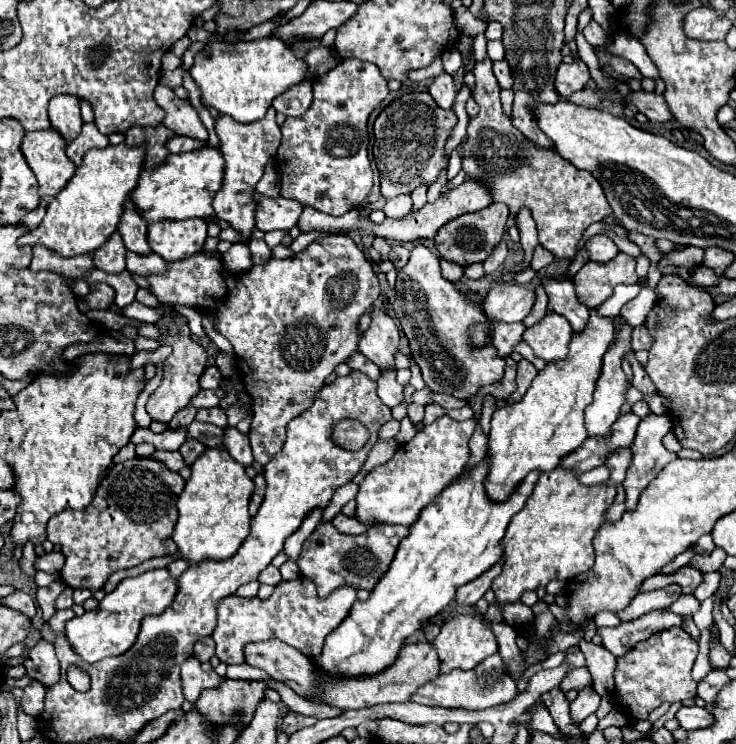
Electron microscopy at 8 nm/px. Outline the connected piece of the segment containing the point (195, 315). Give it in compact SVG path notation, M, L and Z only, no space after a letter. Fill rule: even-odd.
M172 304L172 306L177 312L187 318L189 328L194 335L202 339L203 342L210 342L210 339L208 338L208 336L206 336L206 333L202 328L203 314L199 310L193 307L188 307L179 304Z

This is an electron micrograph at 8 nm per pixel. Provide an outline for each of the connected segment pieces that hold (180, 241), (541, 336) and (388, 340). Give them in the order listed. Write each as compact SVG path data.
M184 220L184 224L150 224L148 244L166 262L184 260L202 252L208 224L204 220Z
M548 312L540 322L524 332L524 342L528 342L534 354L544 358L546 362L566 356L570 338L572 326L568 324L568 320L564 320L564 316L556 316L554 312Z
M378 308L372 310L372 324L360 340L360 352L382 372L394 370L394 354L398 352L398 328L386 312Z

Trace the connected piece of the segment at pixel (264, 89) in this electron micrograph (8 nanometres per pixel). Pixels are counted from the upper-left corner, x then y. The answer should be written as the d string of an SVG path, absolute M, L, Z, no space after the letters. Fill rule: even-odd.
M262 38L262 40L236 42L236 44L214 42L212 46L206 46L194 56L194 66L190 68L190 74L202 90L202 104L232 116L236 122L248 124L248 122L260 120L274 98L284 94L290 86L300 84L306 78L306 70L308 70L308 64L302 58L296 58L290 46L286 46L280 38Z

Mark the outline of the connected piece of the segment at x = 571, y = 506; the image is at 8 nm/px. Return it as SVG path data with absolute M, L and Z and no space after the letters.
M572 470L542 472L524 508L510 520L504 544L504 566L492 582L498 602L516 602L524 590L536 590L550 580L570 580L594 564L592 540L614 502L616 486L608 480L586 486Z

